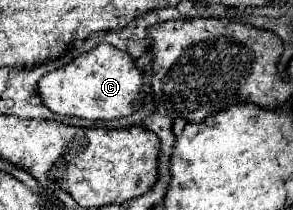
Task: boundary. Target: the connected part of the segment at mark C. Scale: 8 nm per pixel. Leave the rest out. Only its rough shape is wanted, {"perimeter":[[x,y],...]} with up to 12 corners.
{"perimeter":[[107,43],[41,77],[59,115],[119,119],[141,107],[143,75]]}

